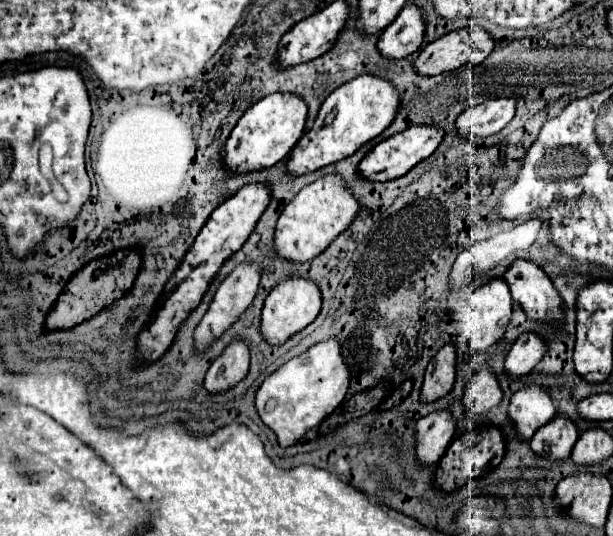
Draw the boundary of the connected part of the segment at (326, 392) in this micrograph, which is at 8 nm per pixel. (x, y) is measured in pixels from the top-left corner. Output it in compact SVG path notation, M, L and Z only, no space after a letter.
M332 336L310 346L268 374L256 392L256 410L262 422L276 432L278 442L290 446L298 442L306 430L320 424L344 400L348 384L350 370L342 356L342 342L338 336Z

